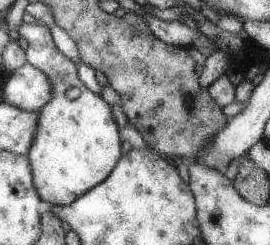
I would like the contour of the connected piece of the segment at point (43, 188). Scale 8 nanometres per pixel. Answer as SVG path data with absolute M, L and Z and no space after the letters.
M22 22L16 30L18 35L27 41L26 52L29 63L43 72L51 84L51 99L44 103L38 111L38 126L32 148L28 154L33 168L35 189L38 190L38 194L48 205L65 207L95 187L99 182L104 181L116 166L121 158L120 154L122 154L118 128L112 120L112 114L110 114L110 108L106 106L106 102L100 96L96 96L96 93L92 94L82 84L76 75L77 66L56 49L47 25Z

